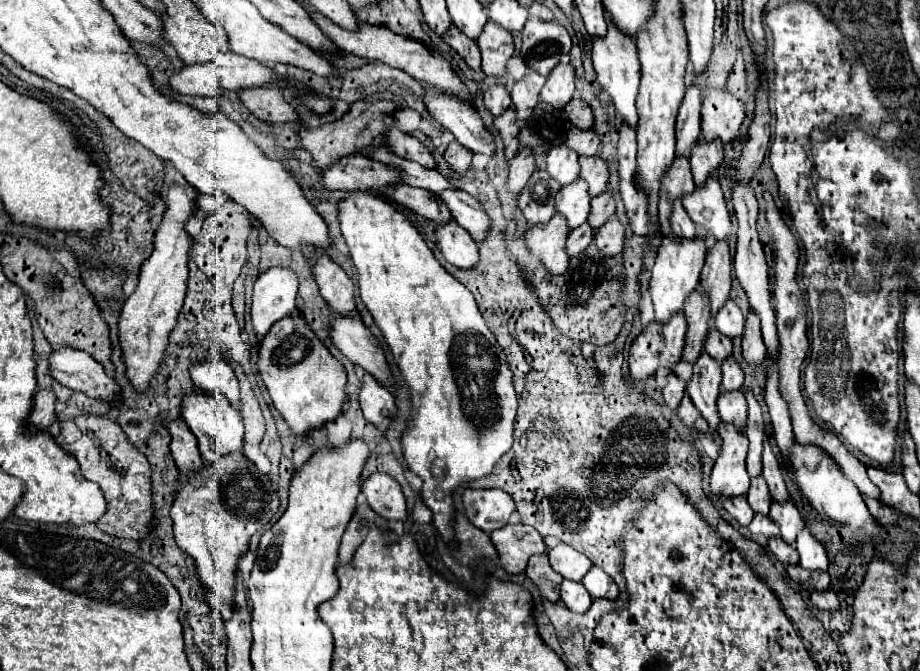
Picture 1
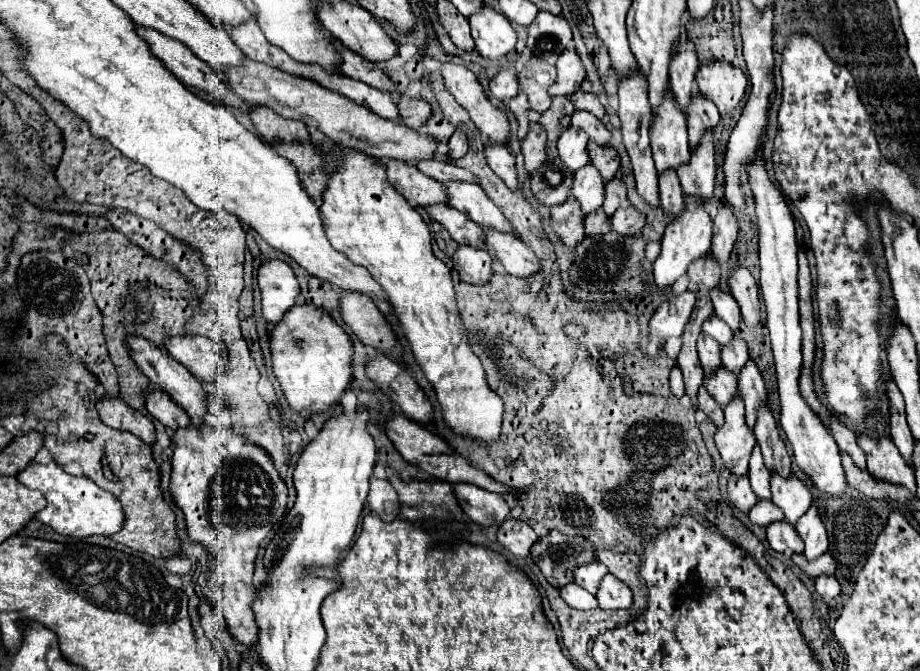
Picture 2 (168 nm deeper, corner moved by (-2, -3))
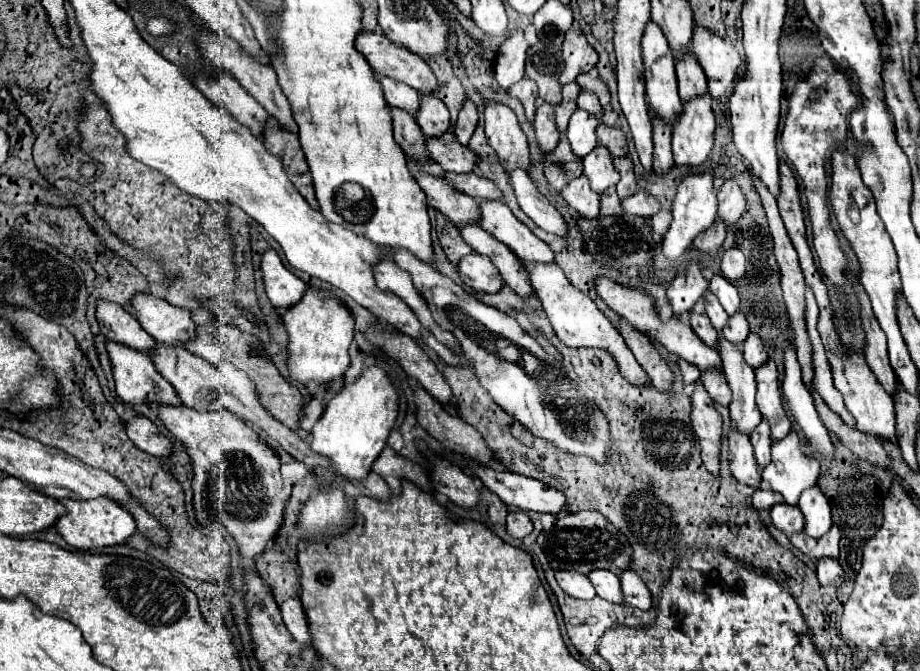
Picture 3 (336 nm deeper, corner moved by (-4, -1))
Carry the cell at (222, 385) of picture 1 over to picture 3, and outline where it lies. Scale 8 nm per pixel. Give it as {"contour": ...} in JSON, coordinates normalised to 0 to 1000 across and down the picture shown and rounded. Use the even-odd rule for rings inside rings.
{"contour":[[[146,440],[141,446],[143,461],[148,463],[148,475],[159,496],[163,496],[170,508],[200,514],[211,505],[211,478],[204,461],[196,461],[185,455],[180,446],[167,440]]]}

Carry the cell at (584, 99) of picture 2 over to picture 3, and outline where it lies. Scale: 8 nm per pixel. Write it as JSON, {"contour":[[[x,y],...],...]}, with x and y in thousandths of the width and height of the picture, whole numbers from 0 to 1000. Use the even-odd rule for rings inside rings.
{"contour":[[[633,109],[633,112],[626,115],[626,121],[628,121],[628,127],[630,127],[633,133],[639,133],[639,136],[648,139],[650,148],[652,148],[652,156],[654,156],[657,162],[663,156],[663,136],[661,136],[661,127],[659,127],[652,115],[641,112],[641,109]]]}

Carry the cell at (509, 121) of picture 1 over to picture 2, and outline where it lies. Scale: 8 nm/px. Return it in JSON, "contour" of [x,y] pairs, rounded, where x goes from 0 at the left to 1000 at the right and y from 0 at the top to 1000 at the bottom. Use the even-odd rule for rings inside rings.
{"contour":[[[565,136],[559,148],[554,148],[548,156],[559,168],[559,174],[563,180],[563,201],[572,201],[574,198],[574,165],[576,165],[572,142]]]}

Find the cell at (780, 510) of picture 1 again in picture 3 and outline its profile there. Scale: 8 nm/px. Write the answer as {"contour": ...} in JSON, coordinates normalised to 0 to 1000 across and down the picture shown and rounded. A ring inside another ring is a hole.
{"contour":[[[859,642],[852,654],[839,657],[839,687],[830,696],[828,717],[833,717],[837,729],[850,735],[854,750],[865,753],[870,735],[887,723],[889,708],[891,690],[874,675],[865,642]]]}

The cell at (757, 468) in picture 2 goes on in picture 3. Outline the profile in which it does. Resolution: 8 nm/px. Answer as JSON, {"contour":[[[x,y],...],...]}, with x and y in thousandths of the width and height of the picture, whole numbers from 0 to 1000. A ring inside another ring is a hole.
{"contour":[[[828,624],[826,633],[817,642],[815,648],[815,657],[820,663],[820,678],[822,678],[822,687],[826,696],[833,696],[833,690],[837,690],[837,636],[835,636],[835,627]]]}

